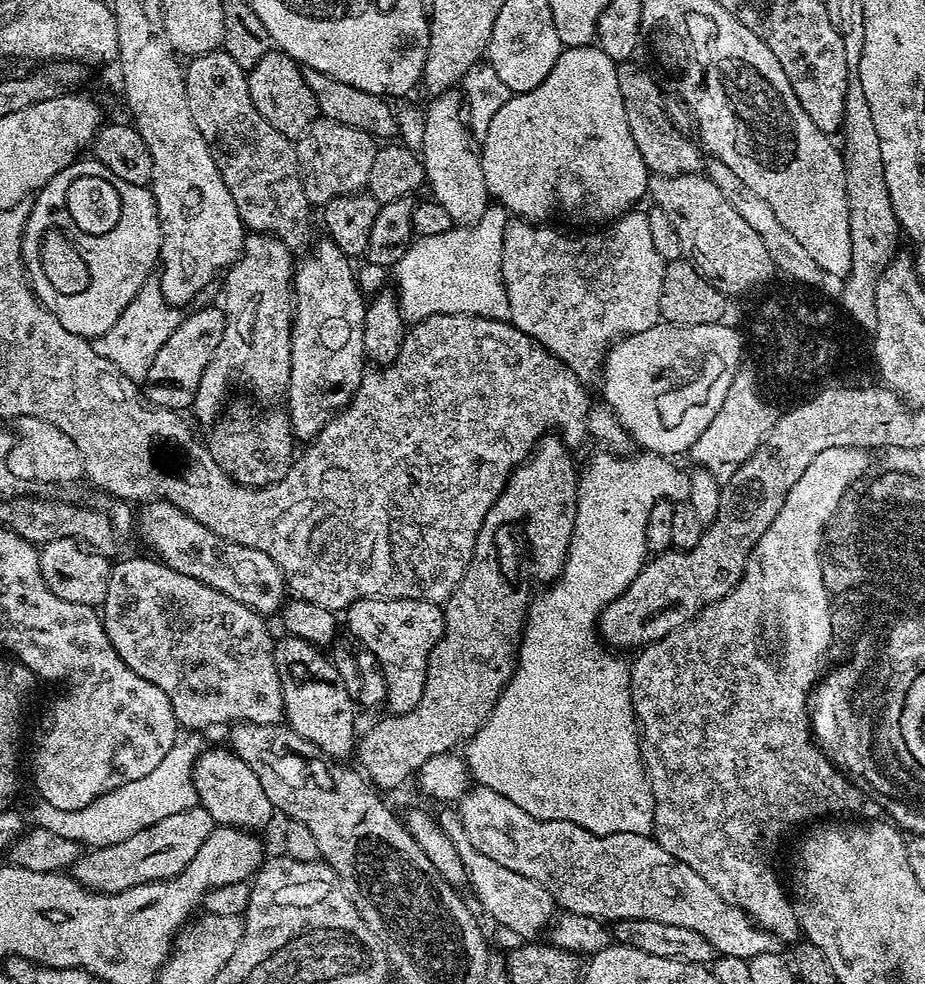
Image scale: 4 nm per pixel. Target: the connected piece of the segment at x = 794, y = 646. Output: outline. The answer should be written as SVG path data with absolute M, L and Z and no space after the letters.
M831 448L830 450L822 450L822 454L818 454L818 458L814 458L814 462L810 462L810 466L806 466L806 470L802 470L802 478L798 478L798 482L794 482L794 486L786 494L786 498L782 502L782 510L778 510L778 514L774 518L774 522L770 522L770 526L766 530L766 534L762 534L760 541L754 545L752 552L748 555L748 562L744 566L743 573L740 577L740 581L737 582L735 590L730 594L726 594L718 602L713 604L708 604L702 609L698 615L689 620L688 623L683 624L678 630L674 630L670 634L666 634L660 640L653 640L650 644L645 644L643 648L639 649L635 653L636 661L633 659L631 661L630 667L632 673L630 674L630 686L632 687L632 705L636 711L636 718L638 721L638 727L640 729L640 759L644 761L644 774L648 777L648 785L652 787L652 793L654 794L654 820L652 822L652 832L654 833L654 839L658 842L658 846L662 846L662 850L666 850L666 854L674 854L674 858L678 858L682 862L686 862L686 866L690 866L690 870L694 870L698 874L702 874L702 878L706 878L706 882L710 882L710 886L714 886L714 890L718 890L718 894L722 894L722 898L726 898L726 902L730 902L734 906L738 906L744 913L747 914L754 923L759 926L759 928L764 928L770 934L774 934L780 939L781 942L796 942L801 939L802 933L800 931L800 923L796 917L796 909L794 907L793 901L790 899L789 893L780 885L780 876L776 873L776 868L772 865L772 851L780 844L780 836L784 836L788 831L791 830L795 824L800 824L803 820L808 820L807 822L815 821L817 818L832 818L835 812L852 812L860 804L860 794L862 798L862 792L860 792L855 783L848 777L844 776L843 773L838 769L835 764L832 763L825 755L823 749L816 743L813 737L813 727L810 723L809 707L810 707L810 697L811 689L809 684L812 683L814 674L817 673L819 663L823 660L823 654L825 653L825 646L820 648L820 630L822 630L822 620L816 618L816 616L808 616L808 572L814 572L814 570L819 569L819 565L816 565L816 549L817 544L819 544L820 527L827 520L828 513L832 512L832 508L835 508L837 504L845 499L848 487L863 474L868 468L868 456L869 453L863 448Z

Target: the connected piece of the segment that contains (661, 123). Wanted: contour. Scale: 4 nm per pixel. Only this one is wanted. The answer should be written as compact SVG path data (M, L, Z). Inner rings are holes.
M624 62L618 67L618 86L622 90L622 106L626 106L626 123L630 125L630 135L634 138L634 146L638 146L638 154L642 154L642 162L646 162L649 173L657 176L699 173L705 167L705 157L700 157L701 149L696 149L668 117L664 96L660 93L655 78L646 69L639 68L636 62Z

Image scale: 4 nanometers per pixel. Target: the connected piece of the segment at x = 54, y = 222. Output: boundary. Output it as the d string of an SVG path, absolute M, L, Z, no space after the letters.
M95 158L77 159L68 164L54 178L50 178L35 193L32 200L32 209L28 215L28 221L24 227L22 238L22 256L25 261L36 262L40 258L40 239L49 228L59 228L65 236L71 238L76 249L82 254L86 266L90 270L90 282L82 294L66 296L59 305L58 315L62 326L70 334L78 334L85 338L95 338L106 334L114 322L130 306L130 302L138 294L142 285L149 283L154 265L160 258L160 223L158 222L158 206L152 197L151 187L143 184L131 184L116 180L115 185L122 202L122 210L114 230L106 234L86 234L78 222L70 215L66 194L70 194L70 182L78 178L93 176L94 178L106 178L112 180L110 170L102 166Z

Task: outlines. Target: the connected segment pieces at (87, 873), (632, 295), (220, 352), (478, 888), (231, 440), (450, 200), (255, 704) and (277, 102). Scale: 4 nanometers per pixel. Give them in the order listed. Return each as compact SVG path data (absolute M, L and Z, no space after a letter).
M205 808L178 810L178 814L170 814L170 818L154 822L154 826L146 826L146 830L130 834L130 838L122 838L122 842L85 851L72 865L70 875L91 892L106 894L118 894L156 880L171 880L190 866L194 854L202 850L202 842L210 838L213 827L214 821Z
M629 210L623 216L616 217L607 226L599 230L592 230L596 232L584 232L581 236L571 236L568 232L559 232L556 228L548 227L552 226L541 226L539 223L519 218L513 219L506 226L502 240L502 278L508 299L508 320L515 328L522 330L522 334L526 334L531 340L537 340L555 360L565 364L581 382L589 382L588 380L594 379L595 376L597 379L601 375L604 357L617 340L625 336L632 336L642 330L650 330L655 324L661 323L662 278L666 261L654 247L654 241L650 235L648 213L644 210Z
M254 232L244 237L244 251L240 254L240 259L227 269L224 280L224 301L222 307L224 309L224 317L226 318L226 330L222 334L222 342L218 342L218 350L214 350L214 358L210 358L210 366L206 366L206 371L202 373L202 382L198 382L198 394L194 398L190 412L201 420L205 426L211 425L213 421L221 415L220 407L228 400L228 391L235 384L245 384L254 395L260 400L276 400L285 395L288 391L288 383L290 382L290 338L292 337L292 273L294 271L293 249L287 248L285 244L272 236L269 232Z
M459 815L440 816L438 820L440 829L454 842L458 854L462 858L462 866L468 875L467 887L472 888L478 903L484 907L488 916L493 916L504 928L509 928L524 942L537 939L540 931L551 925L558 912L558 905L549 892L542 885L530 878L522 878L522 874L514 874L514 870L506 870L506 866L494 862L494 858L486 858L486 854L478 854L474 846L470 846L470 838L466 838L466 830L462 826Z
M287 411L264 412L256 421L248 420L244 412L226 416L211 425L212 433L206 439L208 452L222 466L224 473L248 488L265 488L286 478L294 459L292 447L298 444L292 434L292 423Z
M459 91L444 92L441 96L431 97L430 103L425 111L425 138L422 141L420 152L424 161L424 179L427 187L432 187L430 192L431 199L436 200L448 213L452 219L453 225L467 226L476 224L478 218L488 208L490 197L486 178L482 178L482 162L480 161L479 147L474 143L473 133L466 123L465 109L462 107L462 96Z
M132 556L129 560L117 559L112 564L110 586L106 590L106 598L102 605L102 619L104 629L108 634L108 641L114 646L118 658L122 658L122 662L126 662L126 666L130 666L134 674L146 678L146 682L154 682L154 686L158 686L158 690L162 690L162 694L170 698L170 706L174 706L174 718L181 729L204 730L200 728L212 728L215 724L231 726L234 724L281 723L284 720L284 703L282 702L282 686L276 664L273 662L275 639L264 622L265 617L244 603L238 602L237 599L230 598L229 595L222 594L221 591L214 590L197 579L171 569L163 560L148 556Z
M279 50L267 52L247 74L250 98L258 114L262 114L262 118L266 118L274 130L289 138L299 138L316 121L318 113L314 94L310 94L310 86L306 86L304 68L287 54Z

